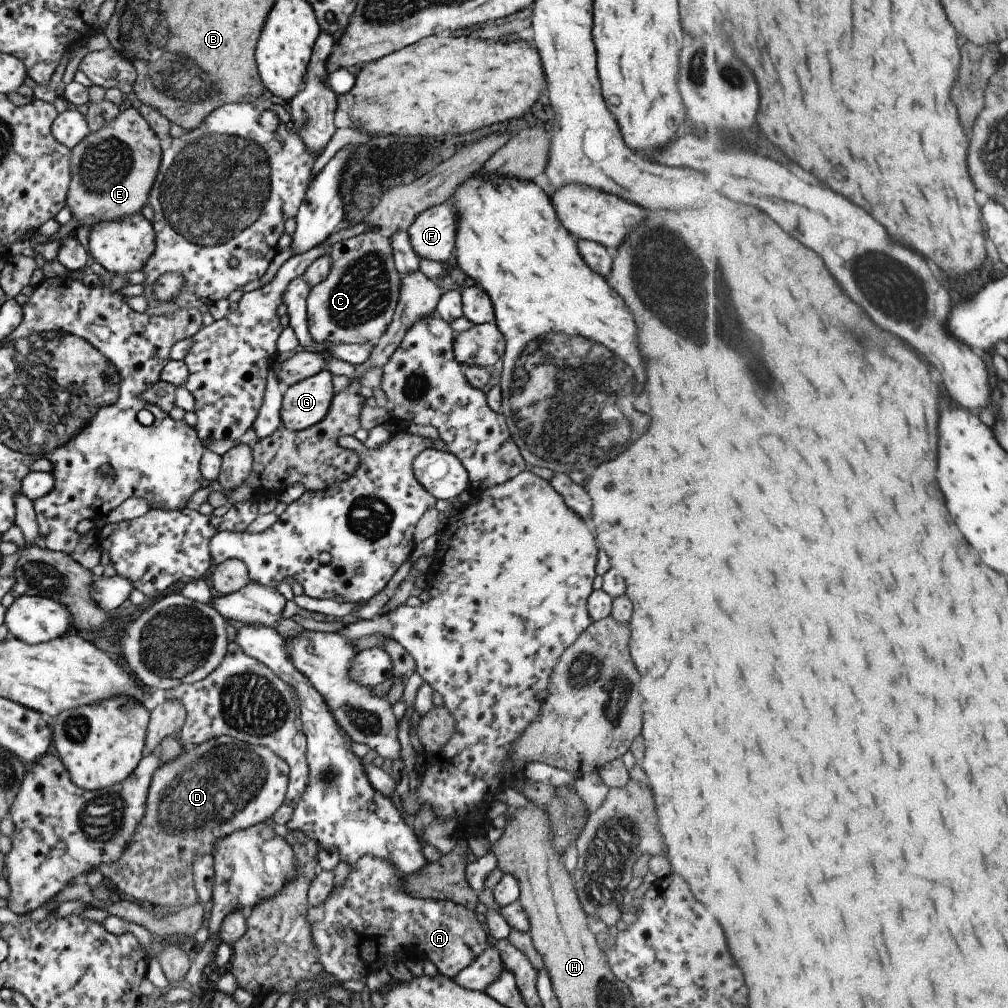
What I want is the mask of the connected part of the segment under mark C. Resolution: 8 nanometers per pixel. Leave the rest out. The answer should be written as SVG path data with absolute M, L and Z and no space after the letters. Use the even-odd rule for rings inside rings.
M367 230L336 242L328 250L331 266L327 276L309 289L306 304L307 332L315 344L376 343L391 319L399 292L400 274L395 270L387 233Z

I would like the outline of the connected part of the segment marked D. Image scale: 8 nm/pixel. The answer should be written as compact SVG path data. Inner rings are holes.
M220 736L213 740L203 741L203 744L188 745L175 760L157 767L151 777L149 788L147 789L147 798L145 799L145 808L143 810L147 813L145 820L141 820L135 828L135 832L131 834L131 840L125 845L123 854L119 856L117 862L101 863L98 871L101 873L104 881L115 890L115 893L127 894L139 902L141 905L150 907L159 912L178 910L182 907L188 907L196 903L196 894L193 890L193 880L191 880L191 868L194 864L195 854L209 854L213 852L217 840L225 838L227 834L237 830L243 830L253 824L265 822L276 810L283 804L284 794L286 793L288 783L289 766L275 756L269 748L265 746L249 745L247 743L235 740L234 738Z

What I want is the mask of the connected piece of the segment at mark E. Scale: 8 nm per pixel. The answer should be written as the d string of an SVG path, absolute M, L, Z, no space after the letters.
M127 108L117 114L111 122L102 126L101 130L88 133L81 139L81 142L77 142L73 148L70 148L70 181L64 204L70 210L72 226L79 235L83 233L83 230L88 230L99 222L115 222L115 220L121 220L123 216L131 216L131 214L140 212L141 206L147 203L147 194L159 170L162 147L139 111L135 108Z

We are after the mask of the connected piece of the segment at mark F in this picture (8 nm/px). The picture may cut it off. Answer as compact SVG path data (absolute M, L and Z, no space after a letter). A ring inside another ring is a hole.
M449 201L433 205L413 220L406 230L411 250L421 260L445 262L454 252L457 214Z

